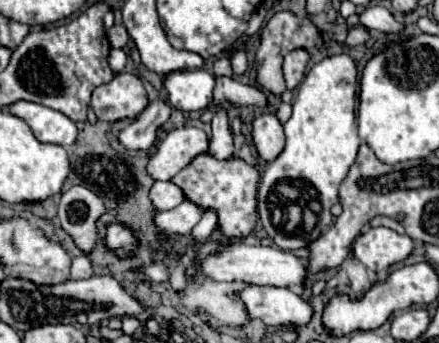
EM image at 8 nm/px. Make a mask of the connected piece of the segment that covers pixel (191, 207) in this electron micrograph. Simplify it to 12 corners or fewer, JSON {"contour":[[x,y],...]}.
{"contour":[[183,200],[173,210],[155,210],[163,240],[181,238],[201,220],[203,210]]}

